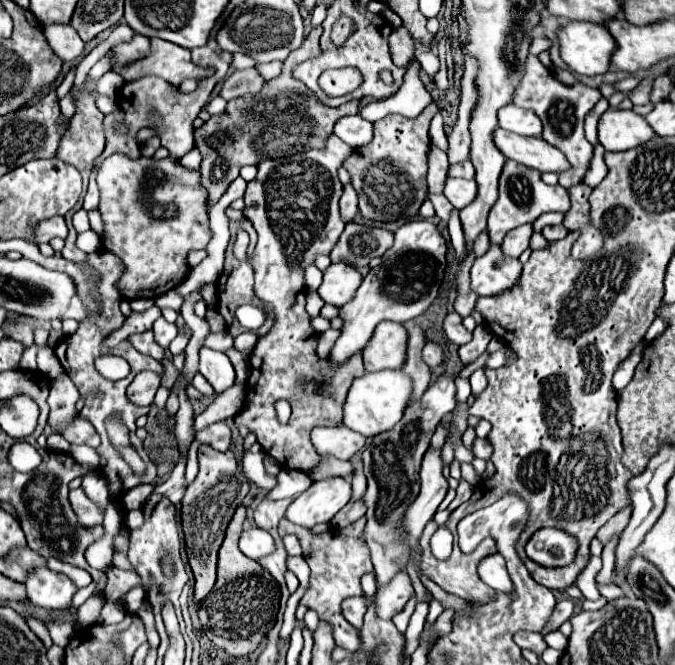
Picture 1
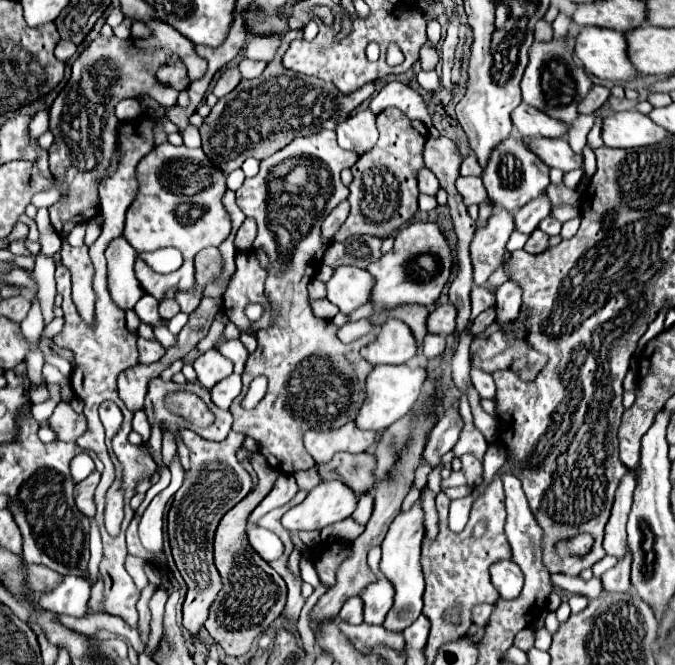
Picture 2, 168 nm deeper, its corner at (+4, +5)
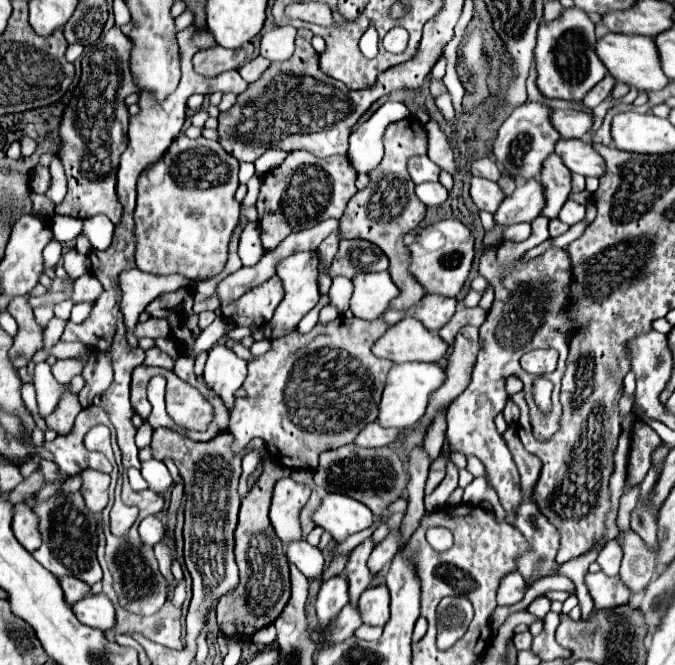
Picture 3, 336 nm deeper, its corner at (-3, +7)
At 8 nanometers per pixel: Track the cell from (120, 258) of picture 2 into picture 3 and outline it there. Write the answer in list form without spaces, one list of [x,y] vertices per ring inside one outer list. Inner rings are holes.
[[[138,268],[122,270],[118,276],[118,284],[122,290],[120,312],[122,312],[124,324],[126,324],[128,344],[138,346],[138,338],[134,336],[134,326],[138,324],[140,312],[152,300],[156,300],[156,296],[180,290],[182,286],[188,286],[188,284],[192,286],[196,282],[200,282],[200,280],[188,280],[184,276],[152,276],[152,274],[138,270]]]

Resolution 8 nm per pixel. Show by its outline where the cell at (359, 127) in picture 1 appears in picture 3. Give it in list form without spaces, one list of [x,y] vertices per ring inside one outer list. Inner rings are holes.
[[[386,102],[366,122],[358,124],[358,128],[350,134],[348,158],[360,174],[368,174],[372,168],[376,168],[376,164],[380,164],[384,154],[382,136],[388,124],[402,120],[408,114],[410,112],[402,102]]]

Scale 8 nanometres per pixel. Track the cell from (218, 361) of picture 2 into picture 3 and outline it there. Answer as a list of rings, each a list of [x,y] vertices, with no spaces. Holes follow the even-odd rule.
[[[216,344],[208,352],[204,380],[232,408],[234,392],[246,380],[246,360],[238,358],[226,344]]]

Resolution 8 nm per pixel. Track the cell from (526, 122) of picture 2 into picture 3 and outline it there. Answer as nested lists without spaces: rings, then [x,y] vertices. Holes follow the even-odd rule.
[[[552,110],[550,122],[562,138],[582,138],[592,126],[592,114],[576,110]]]

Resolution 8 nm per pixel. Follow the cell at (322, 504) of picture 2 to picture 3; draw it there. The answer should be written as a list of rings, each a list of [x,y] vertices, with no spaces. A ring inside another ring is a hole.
[[[328,492],[322,504],[312,512],[312,522],[332,534],[334,540],[360,532],[372,524],[372,512],[368,506],[352,500],[350,496]]]

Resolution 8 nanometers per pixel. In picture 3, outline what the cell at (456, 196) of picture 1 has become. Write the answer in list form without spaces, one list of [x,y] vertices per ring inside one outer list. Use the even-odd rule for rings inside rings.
[[[472,178],[470,196],[472,196],[474,204],[478,206],[478,210],[486,210],[490,214],[494,214],[498,210],[500,202],[504,200],[504,192],[500,190],[500,186],[496,182],[484,180],[484,178]]]

